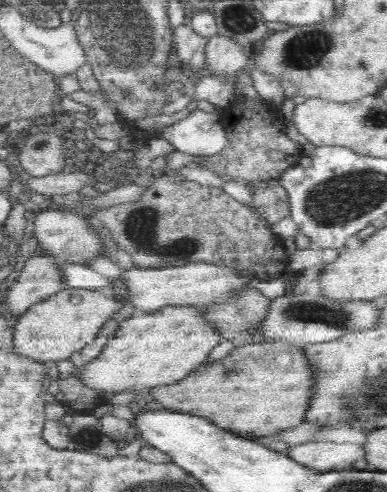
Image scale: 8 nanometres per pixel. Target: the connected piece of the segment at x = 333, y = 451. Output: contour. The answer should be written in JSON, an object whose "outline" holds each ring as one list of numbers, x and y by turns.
{"outline":[[311,440,303,445,291,446,289,449,289,456,292,459,318,471,348,468,365,455,365,445,357,442]]}

